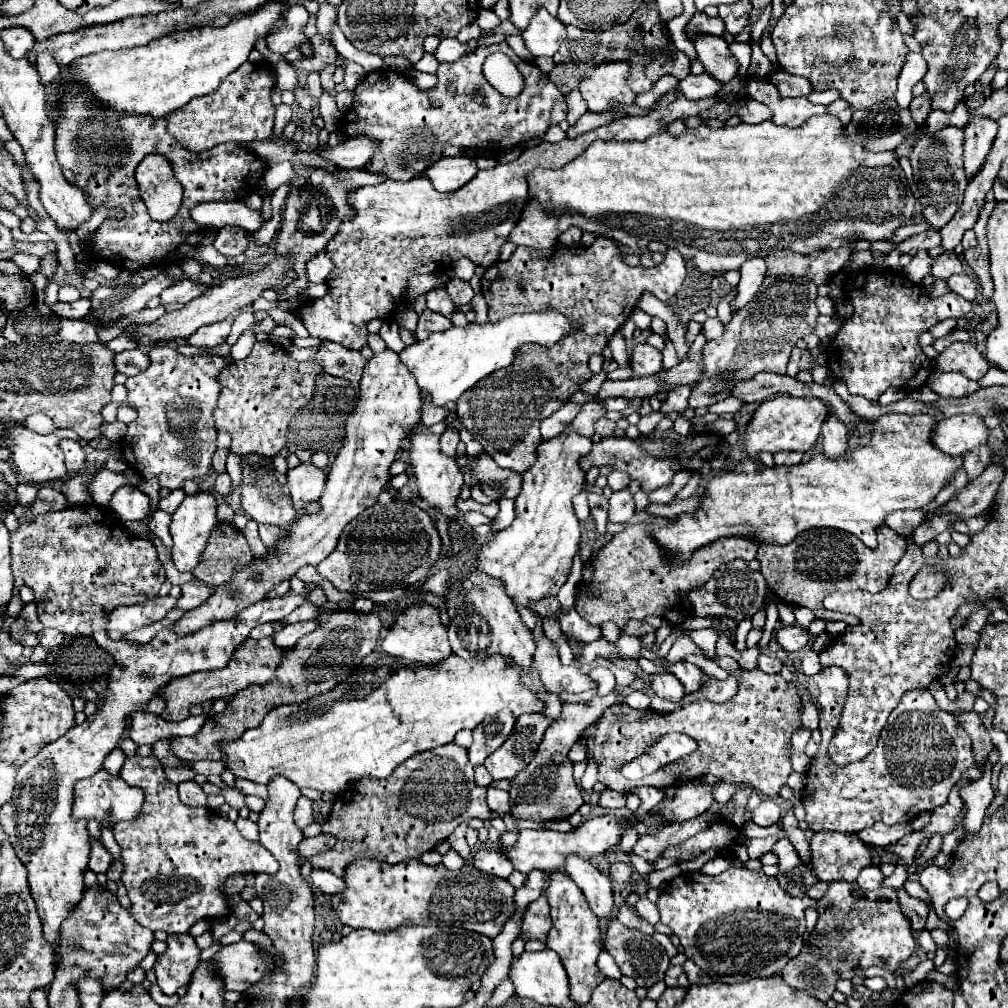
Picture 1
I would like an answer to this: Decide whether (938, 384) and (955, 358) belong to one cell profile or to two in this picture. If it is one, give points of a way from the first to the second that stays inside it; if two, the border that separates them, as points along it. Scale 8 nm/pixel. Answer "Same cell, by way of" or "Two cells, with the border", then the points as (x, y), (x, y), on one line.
Two cells, with the border (935, 372), (958, 372), (963, 374), (963, 376), (969, 378), (969, 380), (978, 381)

